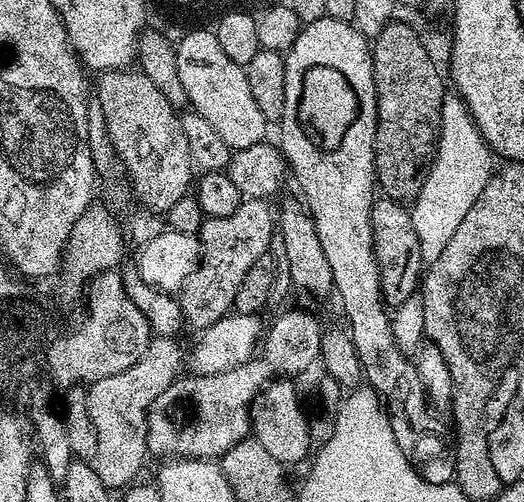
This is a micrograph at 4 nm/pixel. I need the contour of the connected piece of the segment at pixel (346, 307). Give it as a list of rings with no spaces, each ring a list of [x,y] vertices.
[[[317,20],[311,24],[305,25],[302,32],[296,38],[296,42],[290,47],[289,52],[285,53],[286,65],[284,66],[284,114],[280,121],[282,127],[282,140],[280,147],[282,155],[286,158],[289,175],[292,180],[298,183],[298,188],[302,191],[301,199],[304,201],[304,207],[312,218],[316,226],[316,234],[320,237],[320,246],[324,249],[324,254],[328,257],[328,266],[332,266],[332,278],[334,279],[334,292],[336,296],[342,299],[342,312],[346,315],[345,323],[348,325],[350,337],[354,339],[354,345],[358,351],[358,356],[362,360],[362,371],[364,380],[369,387],[373,388],[384,401],[384,407],[390,413],[390,425],[392,434],[396,434],[396,442],[400,442],[400,450],[410,459],[414,469],[421,474],[428,482],[437,484],[450,484],[455,479],[454,461],[452,459],[451,445],[446,445],[446,436],[448,440],[448,428],[437,420],[439,417],[432,411],[429,400],[426,399],[426,391],[422,385],[422,379],[418,373],[415,361],[411,357],[405,356],[394,344],[390,335],[391,313],[382,299],[382,287],[378,277],[378,263],[374,257],[374,243],[372,242],[372,226],[370,225],[370,211],[376,199],[376,181],[374,179],[374,139],[376,138],[376,90],[374,89],[374,63],[370,57],[371,45],[367,37],[363,36],[353,23],[344,20]]]

